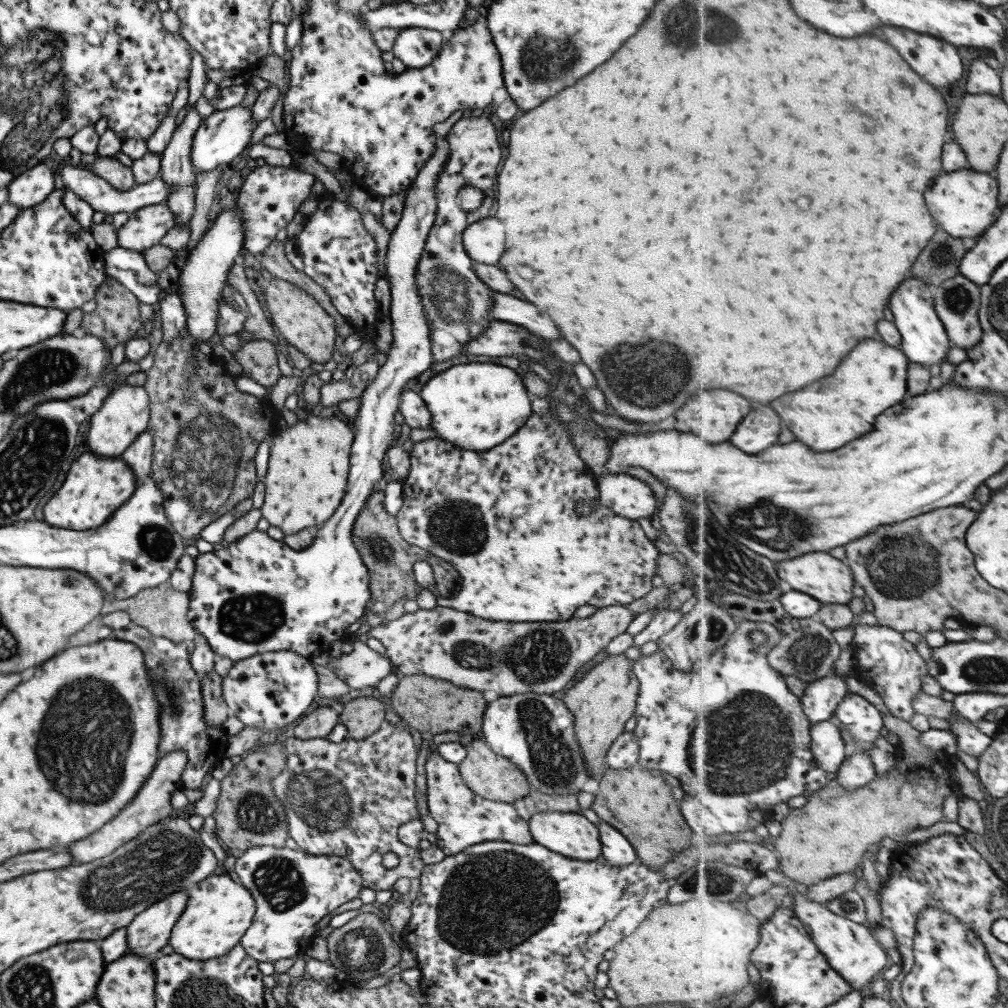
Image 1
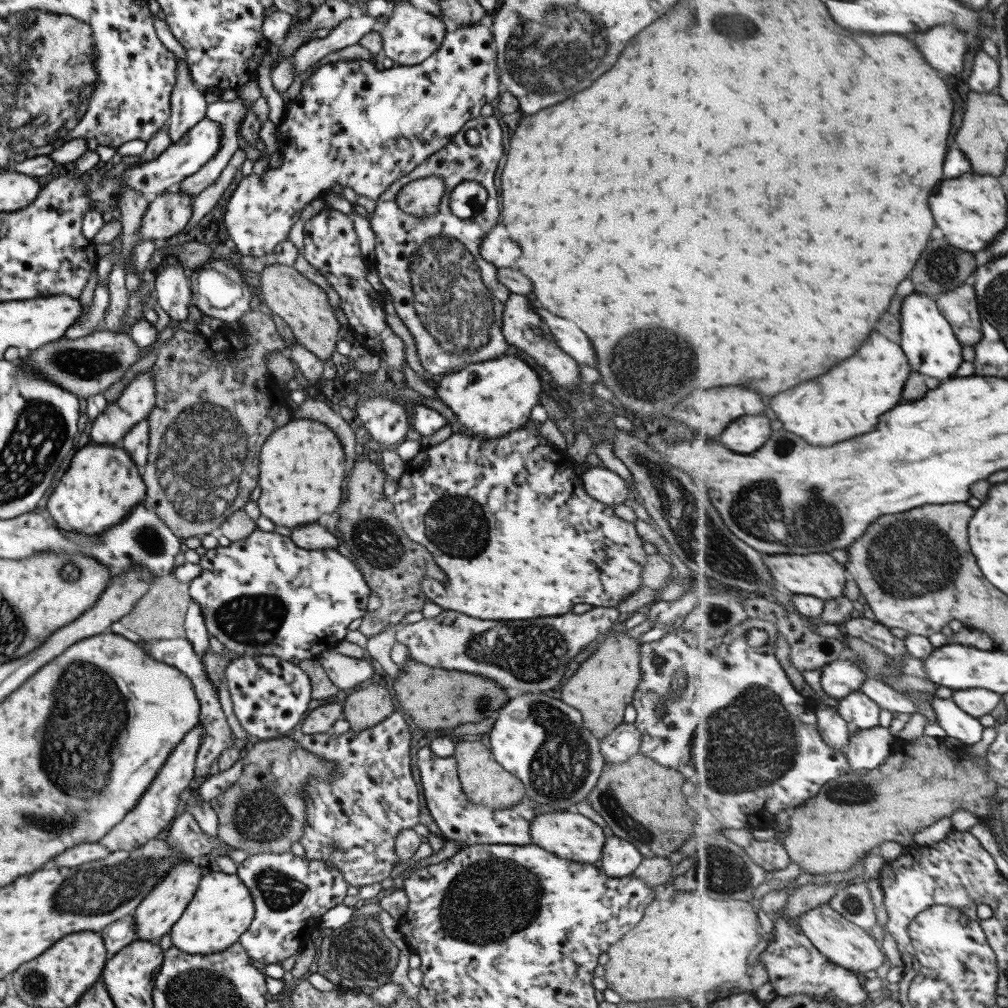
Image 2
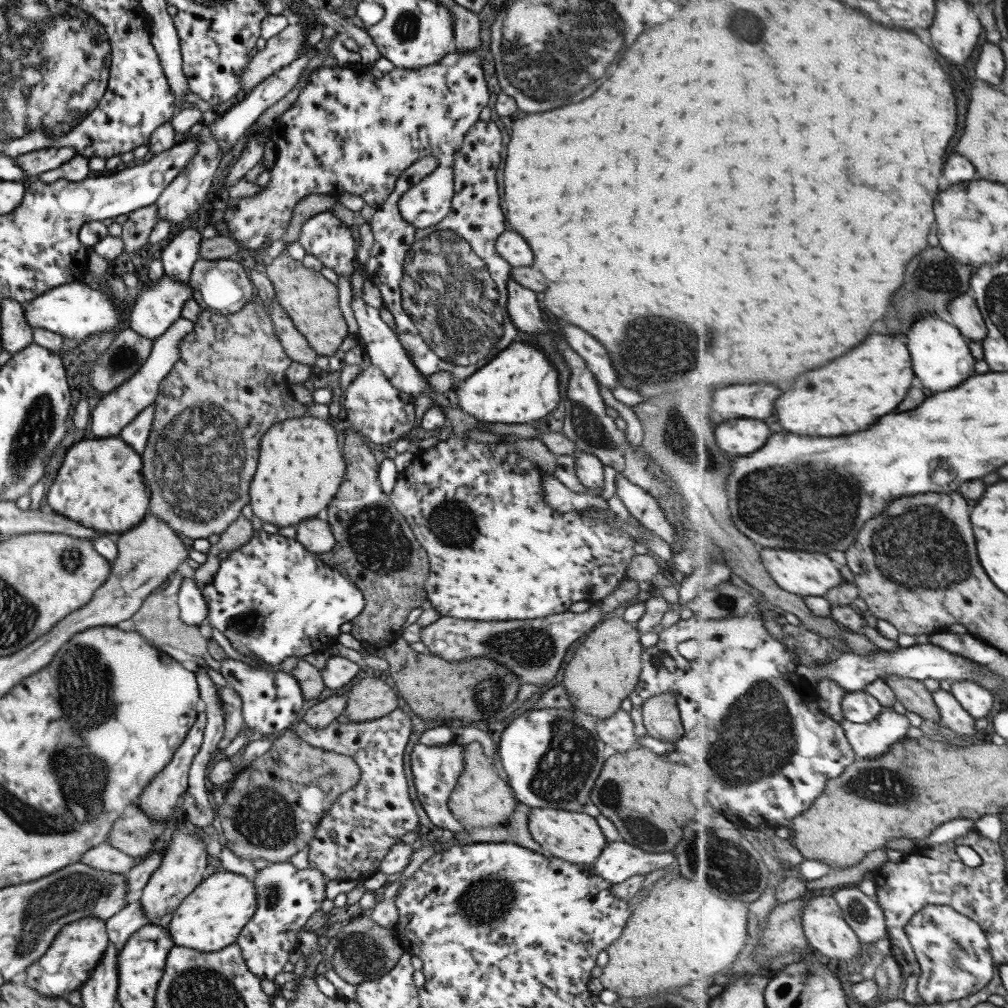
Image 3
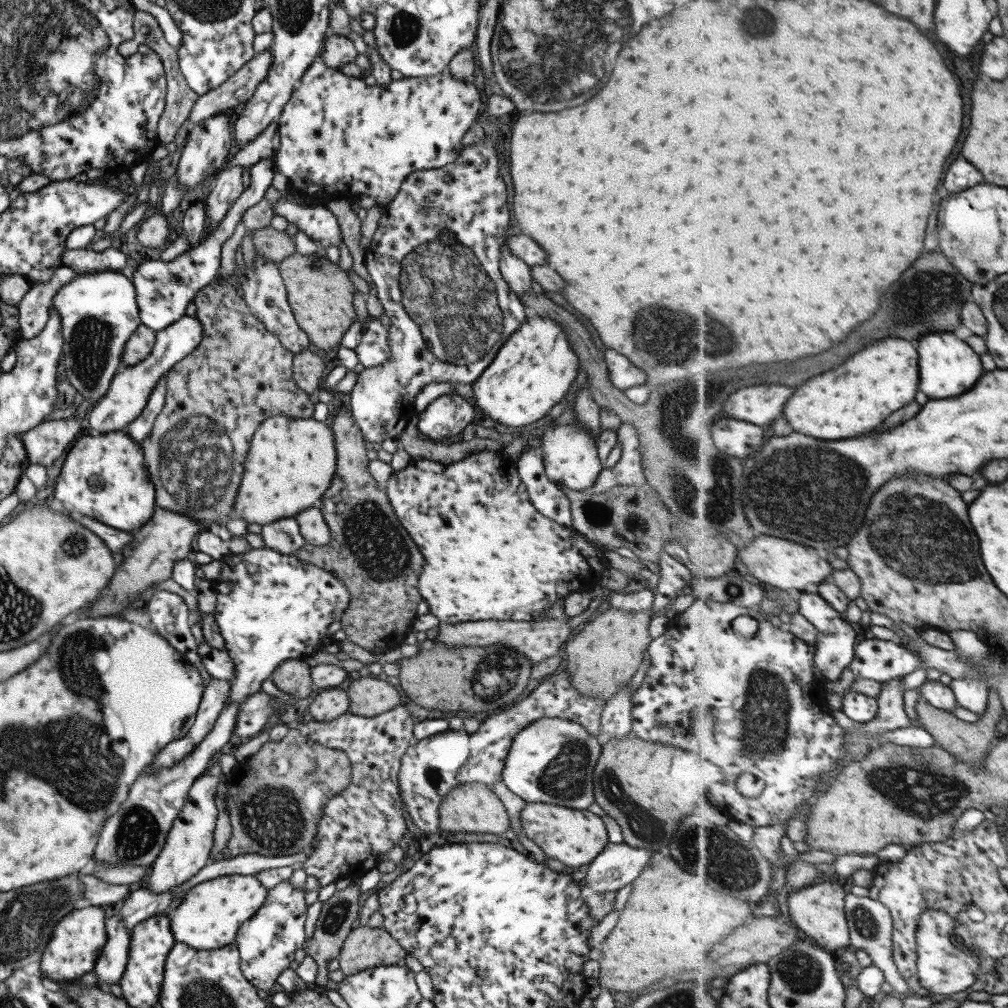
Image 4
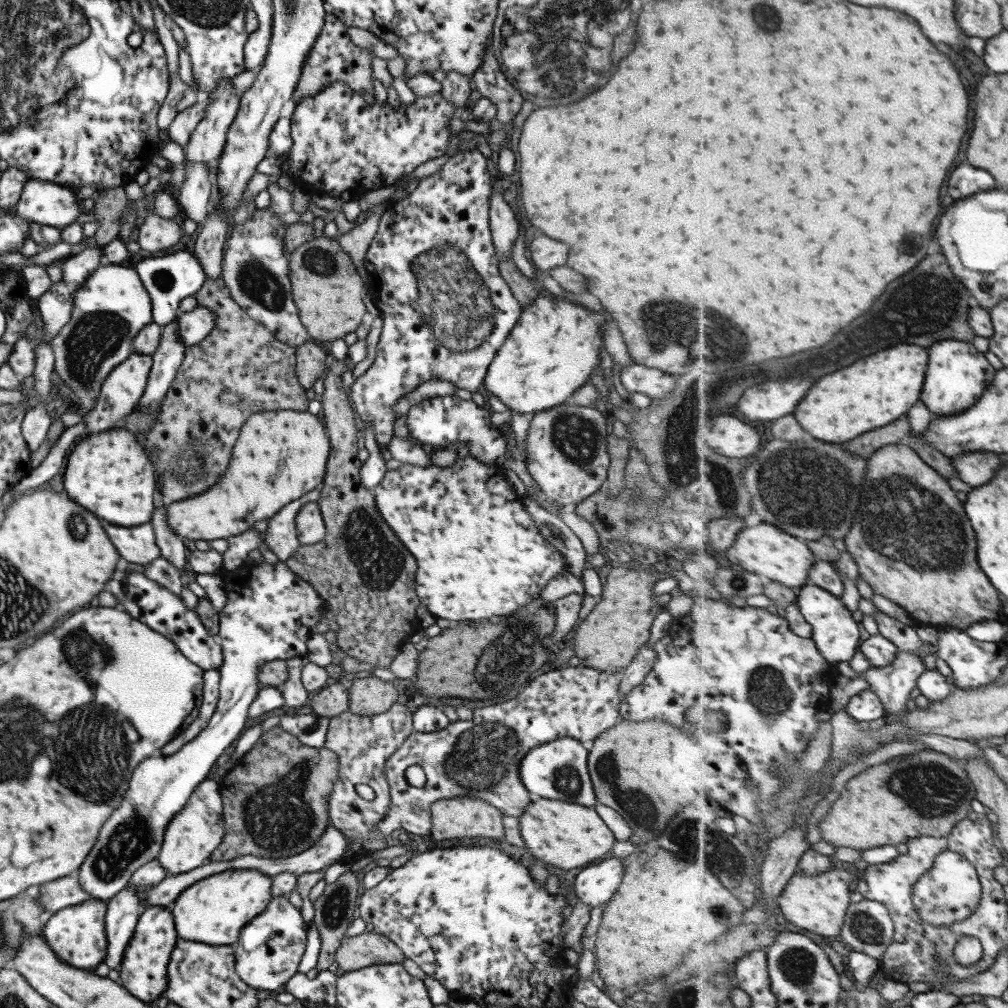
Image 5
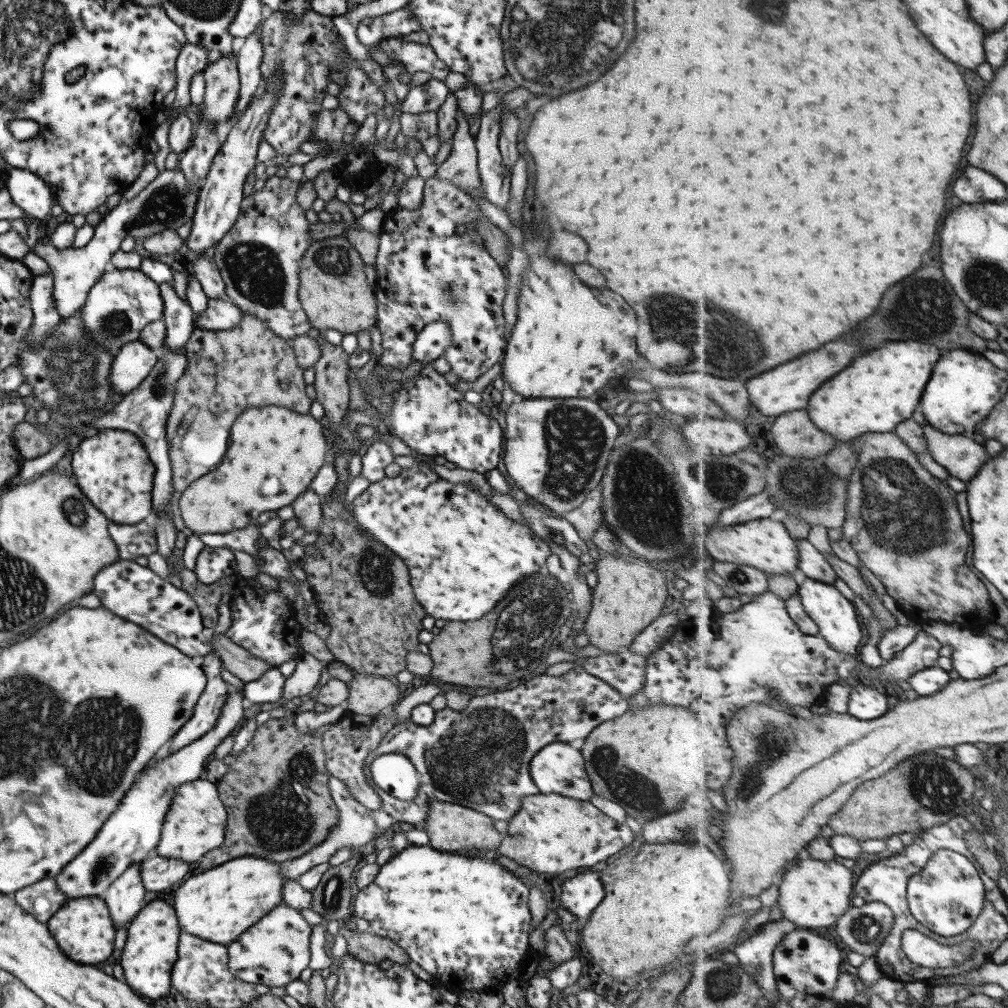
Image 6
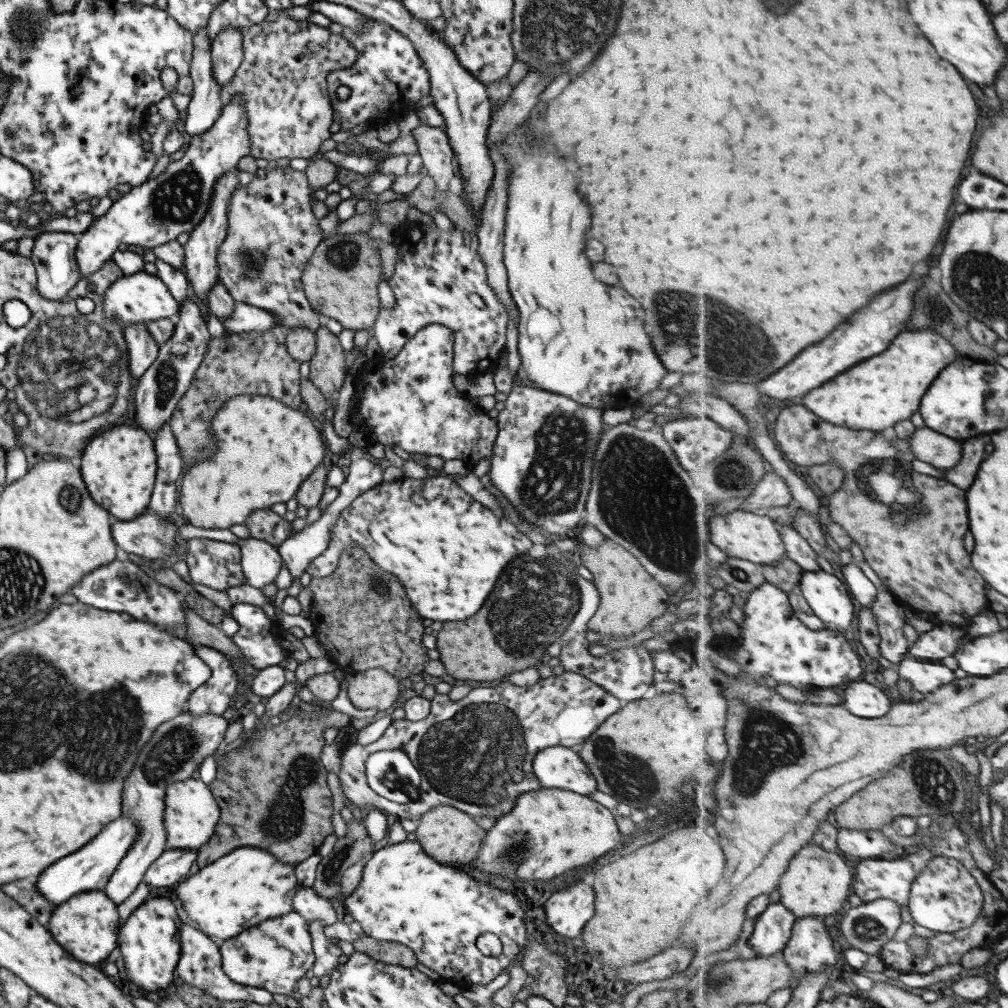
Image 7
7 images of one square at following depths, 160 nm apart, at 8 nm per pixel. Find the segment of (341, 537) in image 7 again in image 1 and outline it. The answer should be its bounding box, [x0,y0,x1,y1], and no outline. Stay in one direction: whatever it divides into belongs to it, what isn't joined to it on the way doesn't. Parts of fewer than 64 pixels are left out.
[395,367,660,622]

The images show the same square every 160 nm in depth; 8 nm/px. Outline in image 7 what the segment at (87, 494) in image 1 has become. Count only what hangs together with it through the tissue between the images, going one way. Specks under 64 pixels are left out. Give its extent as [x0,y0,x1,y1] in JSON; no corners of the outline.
[76,425,157,521]

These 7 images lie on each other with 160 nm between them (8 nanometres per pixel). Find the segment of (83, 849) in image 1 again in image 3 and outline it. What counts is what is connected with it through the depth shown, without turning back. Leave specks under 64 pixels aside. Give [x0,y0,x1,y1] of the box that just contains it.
[137,712,206,821]

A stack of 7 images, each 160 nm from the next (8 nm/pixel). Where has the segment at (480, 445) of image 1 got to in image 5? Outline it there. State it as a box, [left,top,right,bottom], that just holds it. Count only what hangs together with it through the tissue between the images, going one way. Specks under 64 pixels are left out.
[484,295,607,415]

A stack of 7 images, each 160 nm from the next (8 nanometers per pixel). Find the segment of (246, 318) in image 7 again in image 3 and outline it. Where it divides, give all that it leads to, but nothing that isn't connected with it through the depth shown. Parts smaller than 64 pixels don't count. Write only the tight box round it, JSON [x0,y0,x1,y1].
[90,317,193,438]

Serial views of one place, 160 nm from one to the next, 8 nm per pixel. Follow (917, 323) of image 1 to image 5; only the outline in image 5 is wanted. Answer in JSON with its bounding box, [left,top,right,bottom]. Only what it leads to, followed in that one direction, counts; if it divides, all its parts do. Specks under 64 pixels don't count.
[923,340,997,414]

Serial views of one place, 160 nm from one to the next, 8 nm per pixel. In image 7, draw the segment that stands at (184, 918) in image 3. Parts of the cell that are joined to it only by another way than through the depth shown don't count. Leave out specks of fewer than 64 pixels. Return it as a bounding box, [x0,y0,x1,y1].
[176,846,301,941]

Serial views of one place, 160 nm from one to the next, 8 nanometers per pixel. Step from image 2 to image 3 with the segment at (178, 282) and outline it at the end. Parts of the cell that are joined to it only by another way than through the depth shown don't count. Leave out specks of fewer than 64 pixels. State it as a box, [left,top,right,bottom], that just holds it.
[160,227,201,283]

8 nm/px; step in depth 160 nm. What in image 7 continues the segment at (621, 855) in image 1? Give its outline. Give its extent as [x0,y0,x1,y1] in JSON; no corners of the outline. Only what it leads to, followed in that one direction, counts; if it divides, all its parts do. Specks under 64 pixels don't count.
[542,880,593,938]

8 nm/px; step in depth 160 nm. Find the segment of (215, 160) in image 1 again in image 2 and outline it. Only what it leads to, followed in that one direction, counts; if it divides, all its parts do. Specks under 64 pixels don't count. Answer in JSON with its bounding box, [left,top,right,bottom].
[120,117,221,199]

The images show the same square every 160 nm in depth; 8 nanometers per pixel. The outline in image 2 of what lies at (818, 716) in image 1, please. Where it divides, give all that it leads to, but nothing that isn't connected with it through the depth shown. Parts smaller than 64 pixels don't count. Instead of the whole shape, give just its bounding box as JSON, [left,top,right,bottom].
[821,659,868,701]

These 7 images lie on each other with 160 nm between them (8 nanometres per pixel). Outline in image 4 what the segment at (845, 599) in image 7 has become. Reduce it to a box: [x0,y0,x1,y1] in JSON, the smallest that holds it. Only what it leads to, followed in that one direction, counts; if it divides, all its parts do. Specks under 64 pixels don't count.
[799,593,857,683]

